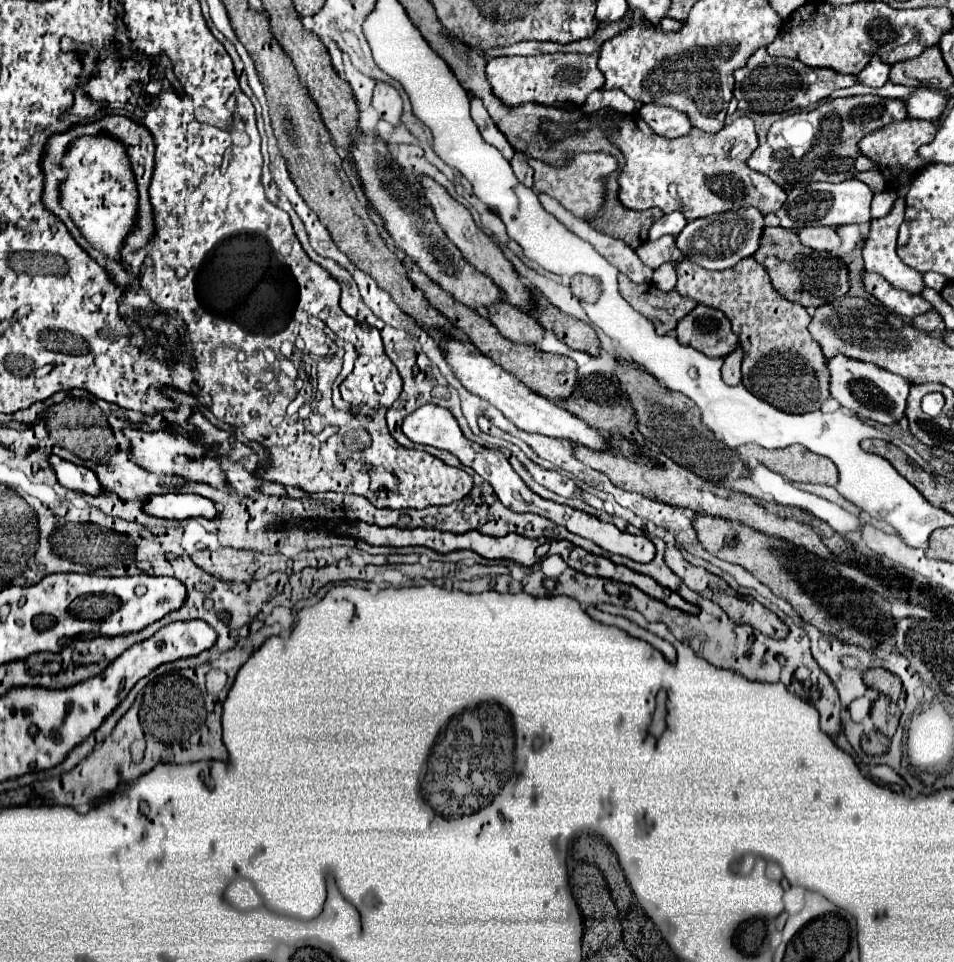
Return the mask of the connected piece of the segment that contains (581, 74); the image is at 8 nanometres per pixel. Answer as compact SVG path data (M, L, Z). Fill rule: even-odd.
M550 53L550 55L532 55L532 57L494 57L486 65L486 77L492 87L492 93L504 101L504 105L522 105L538 103L564 111L574 111L584 105L588 95L602 87L604 75L596 67L598 53L578 55L578 53Z

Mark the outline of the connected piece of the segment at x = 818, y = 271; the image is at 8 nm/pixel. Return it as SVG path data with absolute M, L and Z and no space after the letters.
M764 227L760 249L752 257L768 271L772 287L788 301L804 307L820 307L848 293L848 269L844 261L826 251L814 251L806 245L800 245L798 233L794 231L782 227Z

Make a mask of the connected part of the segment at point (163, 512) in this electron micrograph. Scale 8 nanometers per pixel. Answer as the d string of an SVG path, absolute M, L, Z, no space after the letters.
M150 495L142 509L152 517L162 519L190 519L190 517L204 517L204 519L216 519L218 511L214 503L200 495Z

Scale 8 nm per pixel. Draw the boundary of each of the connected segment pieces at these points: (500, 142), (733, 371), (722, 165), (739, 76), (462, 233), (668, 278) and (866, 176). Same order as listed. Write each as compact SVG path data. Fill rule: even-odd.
M470 97L470 103L472 103L472 119L478 125L484 141L488 141L490 145L494 145L510 161L512 155L514 155L512 145L508 145L508 141L504 141L504 135L500 133L500 129L496 129L494 121L488 115L488 111L484 109L484 105L480 105L480 101L476 101L476 97Z
M736 347L736 351L732 351L730 355L724 357L722 379L726 379L728 385L740 385L740 383L742 383L740 363L742 363L742 349L740 349L740 347Z
M638 113L618 121L620 131L610 135L610 141L626 155L626 167L620 173L620 201L628 209L658 207L664 213L680 211L688 221L710 217L714 213L756 207L766 217L778 213L786 201L786 191L770 177L748 167L748 157L758 147L758 135L750 117L740 117L718 133L692 129L680 139L656 135Z
M758 49L746 63L746 67L734 71L734 97L738 99L738 109L752 111L752 113L782 113L790 109L806 109L822 99L826 99L838 87L850 87L854 83L862 83L868 87L882 87L888 81L890 65L882 63L878 57L866 65L864 71L858 75L844 75L836 73L834 69L820 69L802 65L796 59L788 57L772 57L766 49Z
M418 175L418 177L420 177L420 185L424 189L424 199L428 201L428 205L432 205L438 225L444 229L446 237L462 251L462 257L468 259L468 263L472 263L480 273L488 275L502 289L502 293L506 295L508 303L512 303L516 307L522 307L522 309L530 309L532 307L530 291L518 281L518 275L514 273L512 263L502 255L500 247L484 231L480 231L476 227L470 211L464 205L460 205L454 197L450 197L450 193L442 185L438 185L432 177L428 177L428 175Z
M664 263L653 274L653 283L656 283L662 291L672 291L677 282L676 263Z
M878 169L857 173L854 178L868 185L874 193L886 190L884 178Z

